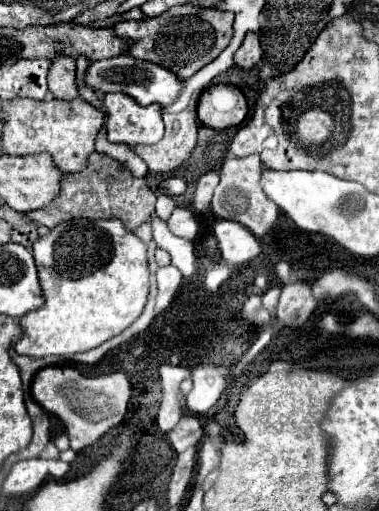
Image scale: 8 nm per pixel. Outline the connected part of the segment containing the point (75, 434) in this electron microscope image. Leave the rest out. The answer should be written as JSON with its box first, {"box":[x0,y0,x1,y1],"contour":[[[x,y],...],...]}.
{"box":[31,365,131,451],"contour":[[[59,365],[41,369],[33,379],[31,393],[43,409],[55,413],[65,423],[67,435],[71,439],[71,449],[81,451],[123,421],[131,399],[131,383],[127,375],[119,371],[99,377],[85,377],[73,367]]]}

